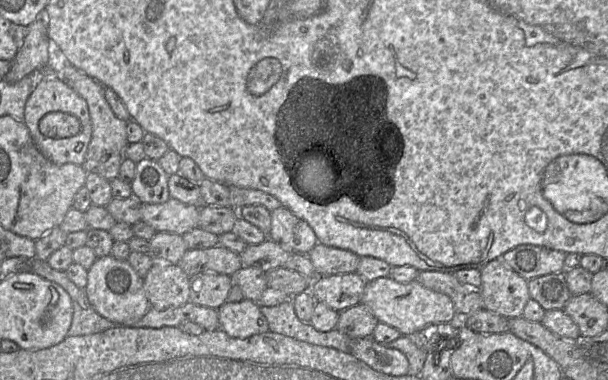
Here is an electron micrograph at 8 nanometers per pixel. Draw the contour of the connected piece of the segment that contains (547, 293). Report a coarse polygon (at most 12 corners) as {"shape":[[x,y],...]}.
{"shape":[[565,272],[528,281],[530,298],[562,310],[571,298]]}

